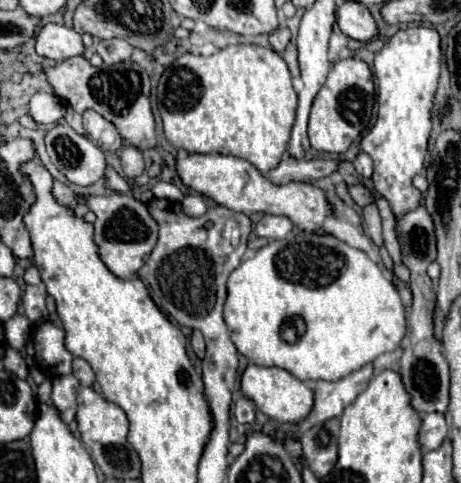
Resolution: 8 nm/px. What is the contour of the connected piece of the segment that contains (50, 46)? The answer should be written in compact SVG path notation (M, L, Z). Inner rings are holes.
M48 23L36 33L36 53L52 61L64 61L84 53L82 37L64 25Z

